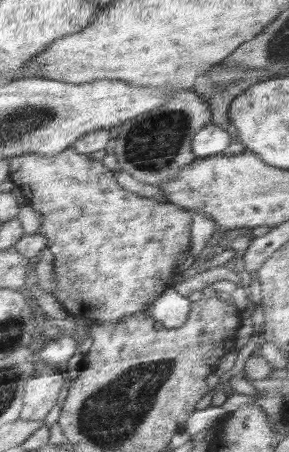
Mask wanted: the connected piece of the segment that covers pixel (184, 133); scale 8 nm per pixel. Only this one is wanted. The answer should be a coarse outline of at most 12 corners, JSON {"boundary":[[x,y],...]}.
{"boundary":[[186,89],[121,123],[109,151],[144,185],[197,159],[209,101]]}

